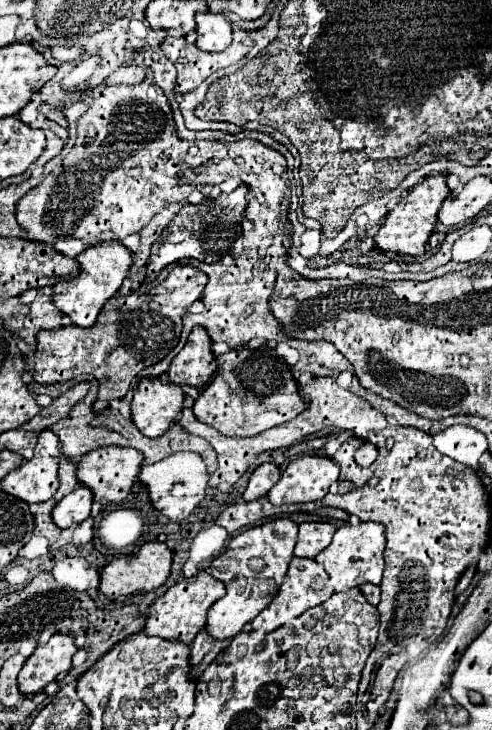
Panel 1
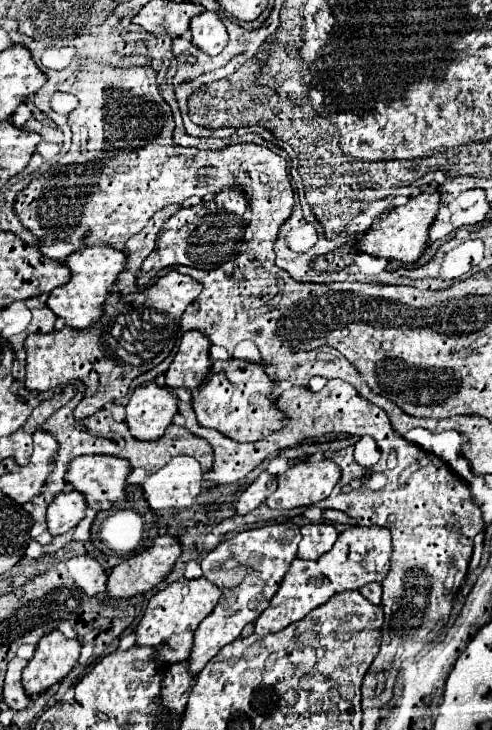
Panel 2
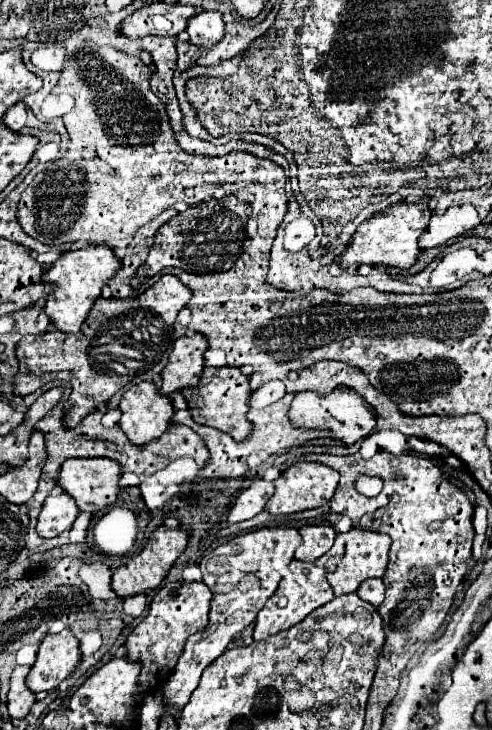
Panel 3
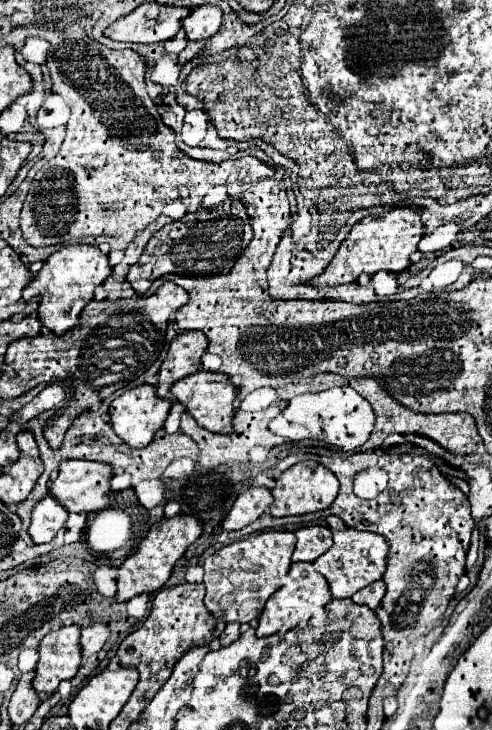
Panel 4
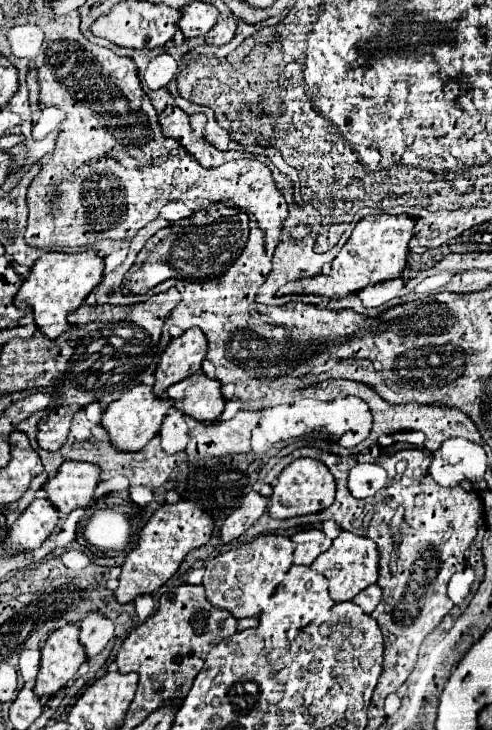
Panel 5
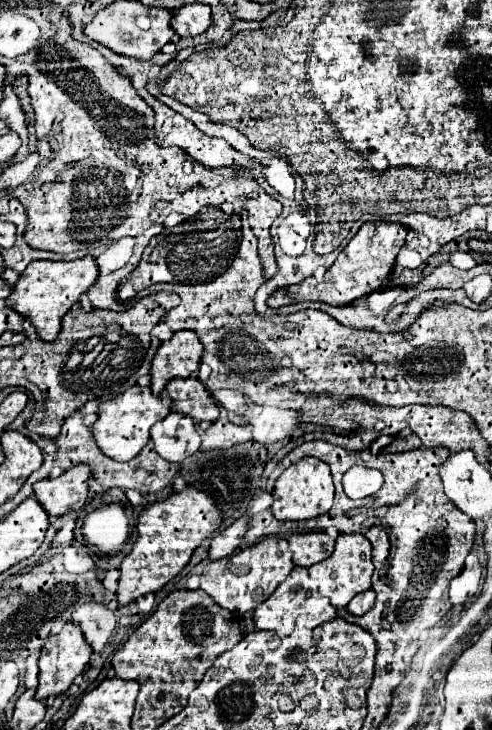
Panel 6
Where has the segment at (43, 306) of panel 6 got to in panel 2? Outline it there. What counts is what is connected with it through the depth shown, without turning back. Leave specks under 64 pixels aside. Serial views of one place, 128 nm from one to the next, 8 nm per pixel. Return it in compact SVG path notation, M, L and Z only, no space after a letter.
M90 246L90 248L84 248L84 250L78 250L74 254L70 254L66 258L66 264L72 272L72 278L68 284L64 286L58 286L50 292L48 296L48 308L66 320L66 326L70 328L76 328L76 330L84 330L84 328L90 328L96 324L96 320L100 320L100 314L102 314L102 308L104 308L104 302L108 298L108 290L110 286L116 282L118 274L124 272L126 268L126 254L122 250L116 250L112 246Z

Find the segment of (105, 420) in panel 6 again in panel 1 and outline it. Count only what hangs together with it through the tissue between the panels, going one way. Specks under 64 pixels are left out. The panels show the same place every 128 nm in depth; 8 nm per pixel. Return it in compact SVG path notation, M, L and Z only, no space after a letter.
M148 378L138 384L132 398L132 422L150 438L168 432L176 414L182 410L184 392L176 384L162 384L158 378Z

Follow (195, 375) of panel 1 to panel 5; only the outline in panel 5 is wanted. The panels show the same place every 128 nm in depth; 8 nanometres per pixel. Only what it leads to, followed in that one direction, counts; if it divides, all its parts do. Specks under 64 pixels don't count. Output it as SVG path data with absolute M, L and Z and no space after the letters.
M190 328L182 336L172 338L160 356L156 368L156 384L154 394L160 398L168 390L170 384L176 384L194 372L200 370L202 360L206 358L208 340L200 328Z

